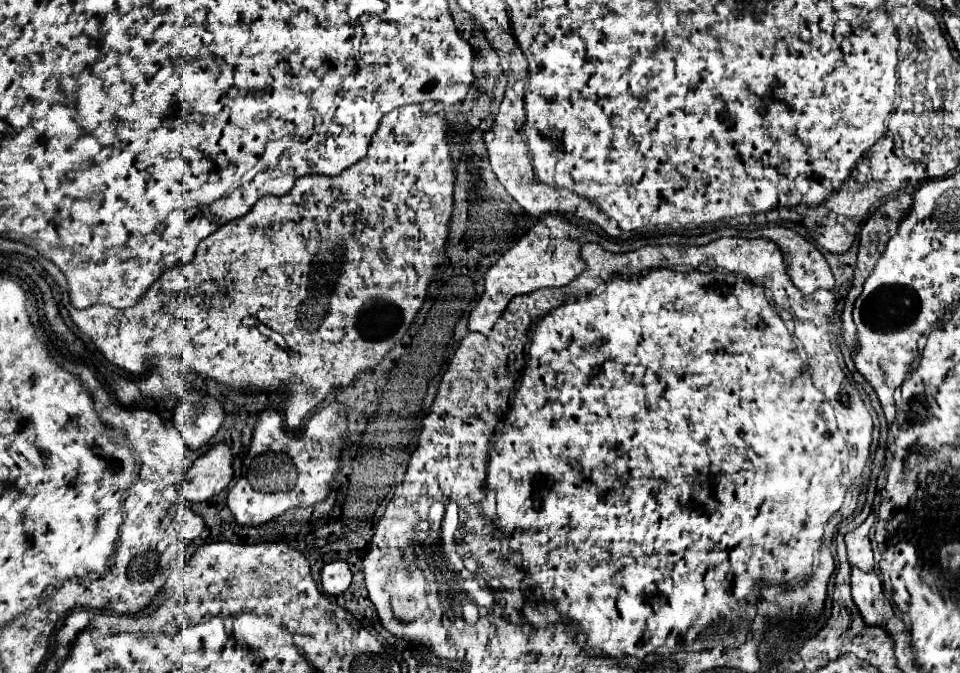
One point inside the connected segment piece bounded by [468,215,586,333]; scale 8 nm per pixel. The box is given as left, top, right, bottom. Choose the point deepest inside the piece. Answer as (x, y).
(548, 255)

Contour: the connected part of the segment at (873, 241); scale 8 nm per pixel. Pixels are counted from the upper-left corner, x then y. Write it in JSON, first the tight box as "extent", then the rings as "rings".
{"extent":[848,193,912,299],"rings":[[[902,193],[884,203],[862,227],[858,245],[858,265],[854,269],[854,289],[848,293],[850,299],[856,299],[854,295],[860,295],[866,277],[872,273],[878,257],[886,249],[886,243],[898,233],[898,225],[910,207],[912,195]]]}

